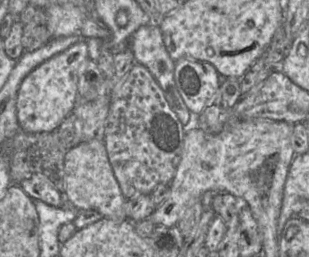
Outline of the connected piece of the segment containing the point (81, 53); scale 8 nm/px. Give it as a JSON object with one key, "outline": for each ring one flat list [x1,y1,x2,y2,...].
{"outline":[[85,39,70,46,31,71,21,82,17,94,17,121,26,133,50,133,56,131,78,101,78,80,81,64,89,59]]}

